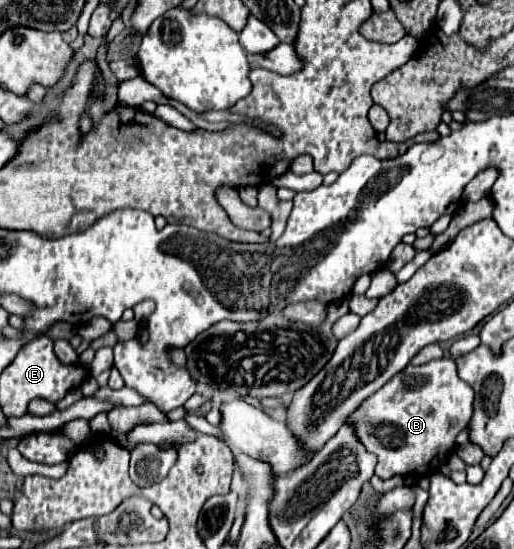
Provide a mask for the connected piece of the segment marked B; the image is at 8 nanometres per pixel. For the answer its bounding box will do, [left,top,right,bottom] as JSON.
[346,357,474,479]

